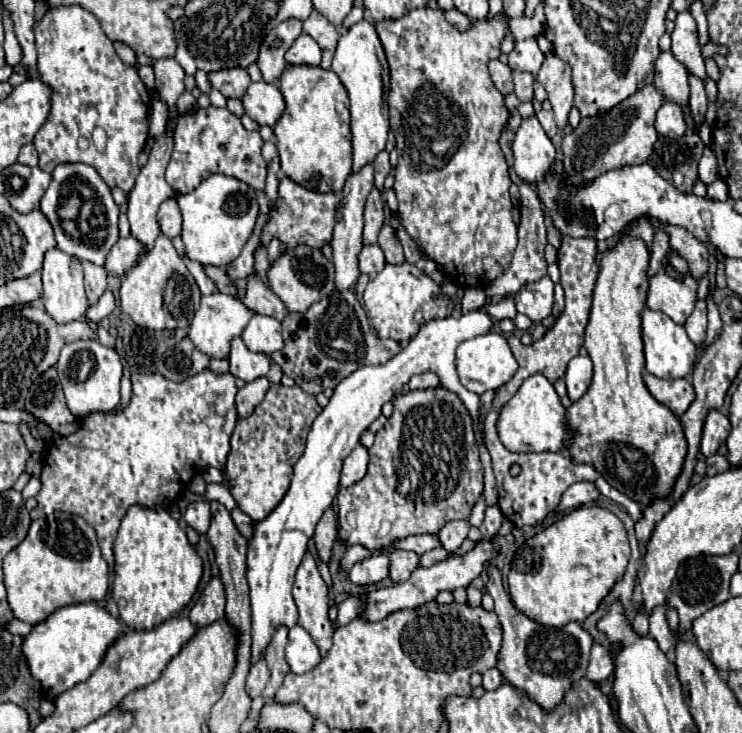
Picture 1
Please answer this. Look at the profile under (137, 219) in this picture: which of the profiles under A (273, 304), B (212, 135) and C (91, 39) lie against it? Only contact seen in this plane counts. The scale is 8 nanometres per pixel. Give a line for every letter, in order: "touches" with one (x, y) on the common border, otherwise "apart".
A: apart
B: touches (167, 166)
C: touches (134, 181)

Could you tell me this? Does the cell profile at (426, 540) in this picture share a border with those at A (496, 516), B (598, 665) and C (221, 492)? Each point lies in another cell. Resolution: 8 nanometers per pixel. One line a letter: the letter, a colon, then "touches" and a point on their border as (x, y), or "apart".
A: apart
B: apart
C: apart

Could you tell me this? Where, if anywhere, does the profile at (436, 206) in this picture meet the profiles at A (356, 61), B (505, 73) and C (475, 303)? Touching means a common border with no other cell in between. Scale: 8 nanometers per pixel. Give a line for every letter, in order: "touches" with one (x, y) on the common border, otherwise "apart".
A: touches (387, 62)
B: touches (491, 78)
C: touches (475, 287)

